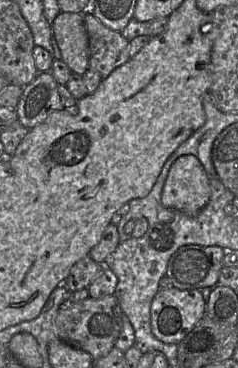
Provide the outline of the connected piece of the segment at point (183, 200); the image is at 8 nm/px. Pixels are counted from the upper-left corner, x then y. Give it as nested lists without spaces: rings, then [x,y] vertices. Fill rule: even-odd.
[[[182,155],[171,166],[161,194],[164,207],[194,217],[206,206],[211,186],[199,159]]]

